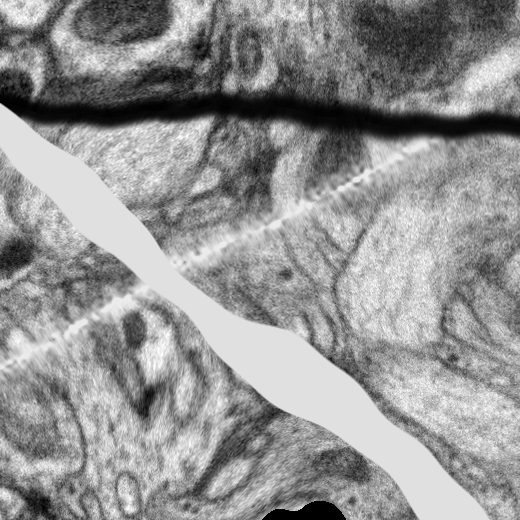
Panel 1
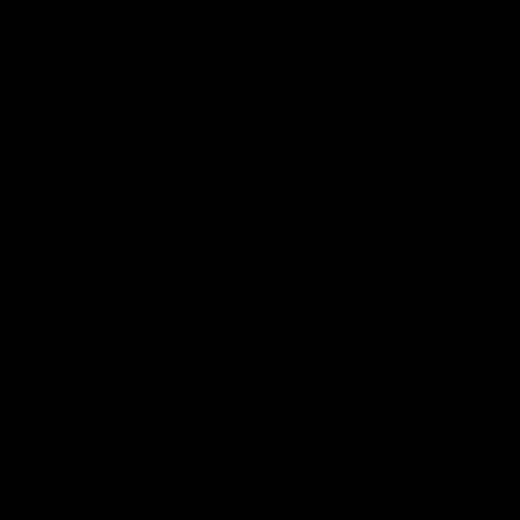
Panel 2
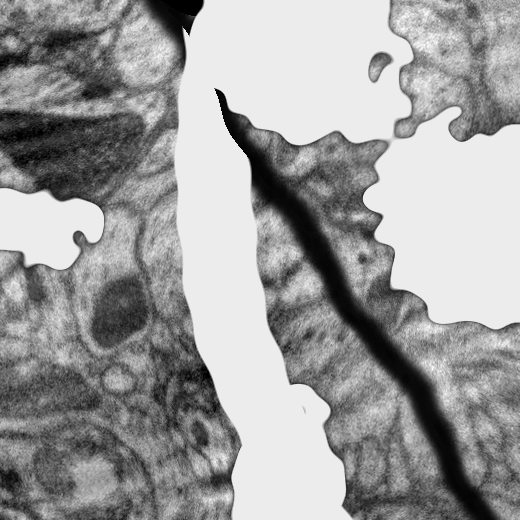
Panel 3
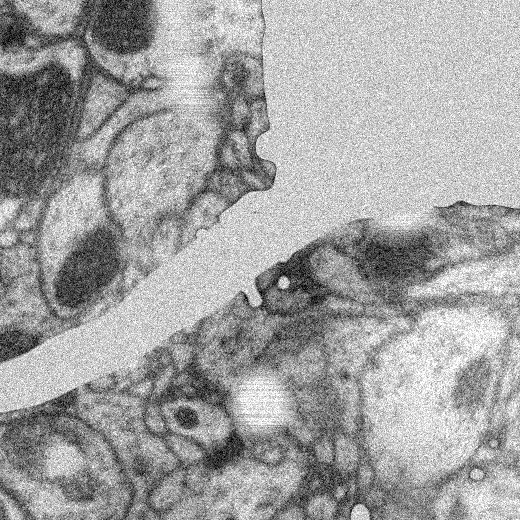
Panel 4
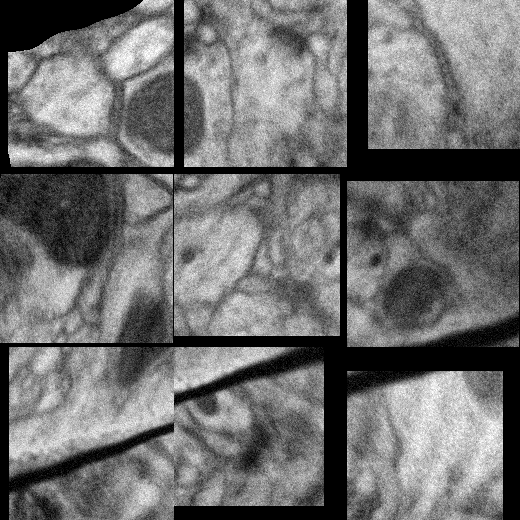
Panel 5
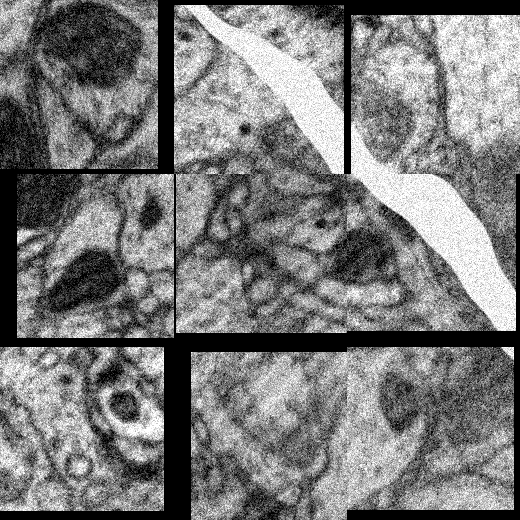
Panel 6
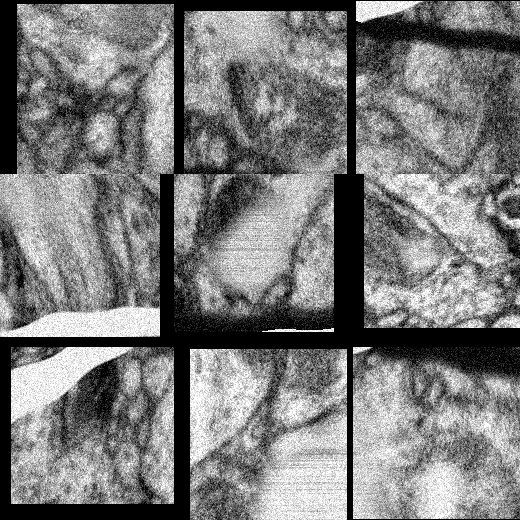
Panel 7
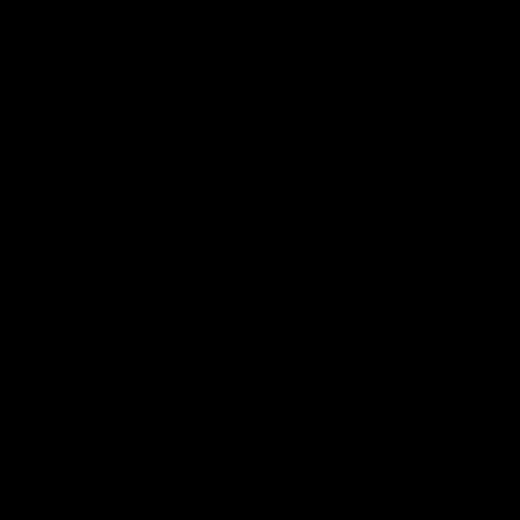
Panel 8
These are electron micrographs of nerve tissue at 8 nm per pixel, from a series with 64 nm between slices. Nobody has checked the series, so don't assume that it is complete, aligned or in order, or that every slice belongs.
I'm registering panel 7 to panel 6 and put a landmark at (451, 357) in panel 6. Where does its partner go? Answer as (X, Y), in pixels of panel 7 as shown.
(466, 138)

